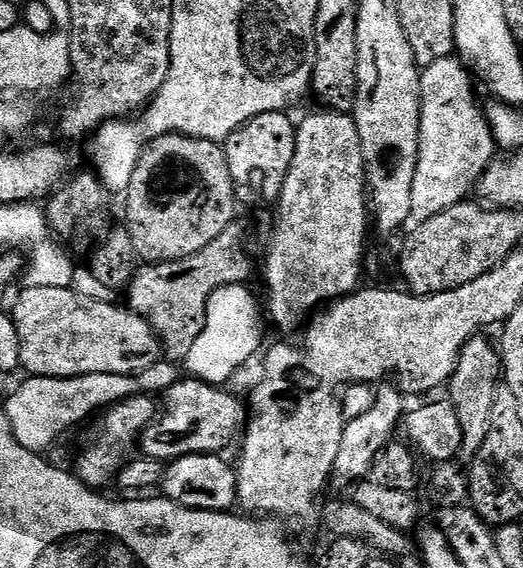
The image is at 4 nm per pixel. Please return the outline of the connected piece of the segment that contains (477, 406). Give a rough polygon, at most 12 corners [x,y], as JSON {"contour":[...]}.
{"contour":[[469,339],[449,382],[463,436],[475,458],[489,436],[501,388],[501,353]]}

